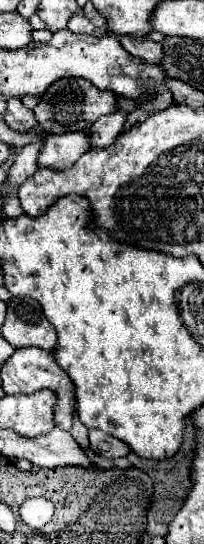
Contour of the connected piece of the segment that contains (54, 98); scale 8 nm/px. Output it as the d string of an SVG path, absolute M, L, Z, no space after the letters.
M63 78L51 84L51 88L47 88L39 104L33 108L33 114L45 134L61 134L61 132L77 132L83 128L91 128L91 124L99 116L111 114L115 110L117 110L117 96L113 92L99 90L89 80L83 78Z

